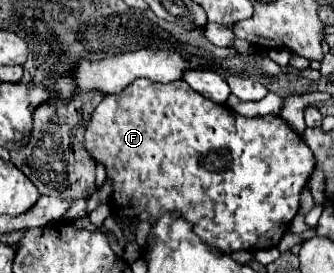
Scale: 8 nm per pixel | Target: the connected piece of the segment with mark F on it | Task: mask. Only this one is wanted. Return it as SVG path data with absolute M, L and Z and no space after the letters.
M142 77L142 79L132 81L122 93L106 95L100 101L100 105L94 109L94 113L92 113L92 117L90 117L88 125L86 125L84 147L92 155L92 159L96 163L102 163L106 167L106 177L112 181L112 201L110 201L112 207L110 207L110 211L124 227L130 221L138 219L138 215L142 211L148 211L154 219L160 219L160 215L166 215L166 213L176 213L176 215L184 217L192 225L192 231L196 235L200 235L200 239L206 245L216 247L218 251L222 251L226 255L230 255L234 251L240 251L240 249L270 249L270 247L276 247L280 243L284 231L288 229L290 221L298 213L300 191L304 189L304 185L310 179L310 173L314 171L314 155L312 155L312 151L292 131L292 127L288 127L288 123L284 123L282 117L278 117L278 115L264 115L264 117L254 117L254 119L242 117L236 111L232 111L230 107L216 105L210 99L202 97L198 91L194 91L184 81L180 81L180 83L154 83L154 81Z

